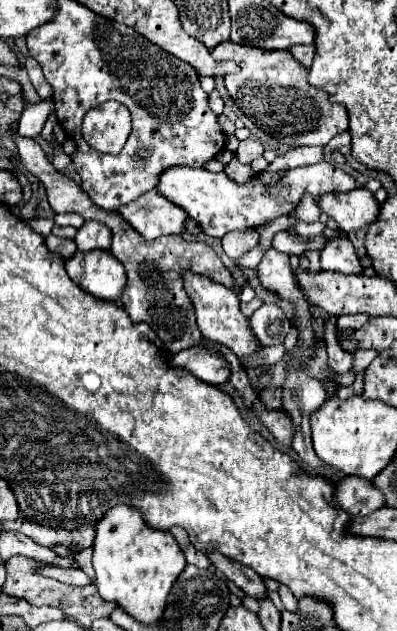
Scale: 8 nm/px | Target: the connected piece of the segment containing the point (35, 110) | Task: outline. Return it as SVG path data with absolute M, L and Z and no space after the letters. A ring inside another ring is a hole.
M20 93L22 103L24 103L24 111L20 117L20 125L18 125L18 133L26 135L26 137L38 137L48 115L54 111L52 99L42 99L38 103L26 103L24 93Z

